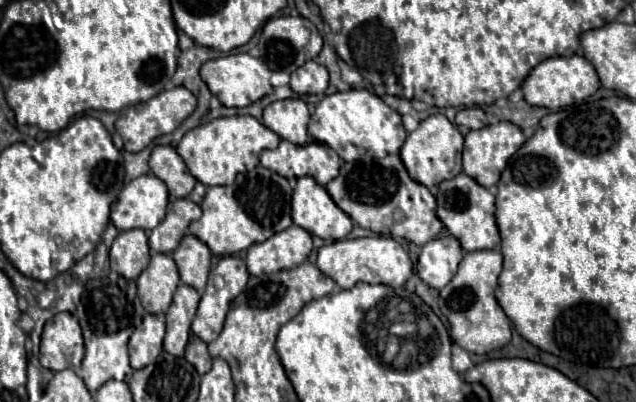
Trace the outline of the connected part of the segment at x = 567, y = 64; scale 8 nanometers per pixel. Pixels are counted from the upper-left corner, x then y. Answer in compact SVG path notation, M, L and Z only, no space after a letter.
M554 56L540 62L522 84L524 100L532 106L544 106L548 110L560 110L572 104L582 102L584 98L592 96L600 88L598 74L594 66L584 56Z

